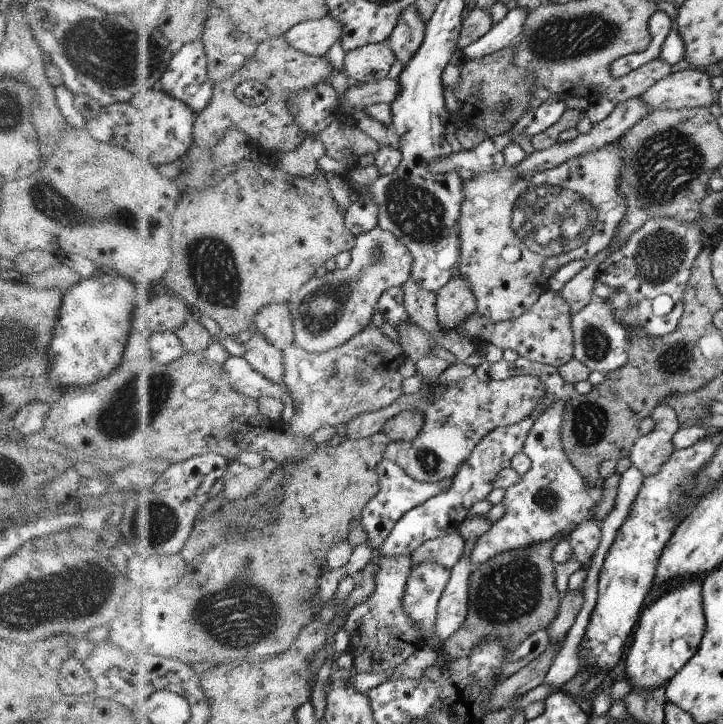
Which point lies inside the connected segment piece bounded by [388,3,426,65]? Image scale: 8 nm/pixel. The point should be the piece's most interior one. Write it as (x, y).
(407, 37)

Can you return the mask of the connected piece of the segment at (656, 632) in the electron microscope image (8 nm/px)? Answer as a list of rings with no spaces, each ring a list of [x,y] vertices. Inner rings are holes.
[[[701,578],[677,581],[676,588],[666,590],[658,600],[642,611],[640,622],[634,631],[634,641],[626,654],[626,680],[630,681],[632,690],[657,691],[670,683],[700,650],[701,639],[705,634],[704,593]]]

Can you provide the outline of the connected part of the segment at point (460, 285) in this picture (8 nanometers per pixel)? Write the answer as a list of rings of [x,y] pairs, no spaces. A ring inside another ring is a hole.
[[[456,272],[446,286],[437,291],[437,316],[444,330],[462,326],[477,312],[477,307],[473,285]]]

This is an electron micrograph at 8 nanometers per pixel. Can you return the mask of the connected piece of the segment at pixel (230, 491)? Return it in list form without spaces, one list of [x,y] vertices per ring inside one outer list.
[[[240,460],[231,463],[227,476],[223,479],[225,498],[229,502],[255,494],[270,478],[271,472],[264,468],[250,468]]]

